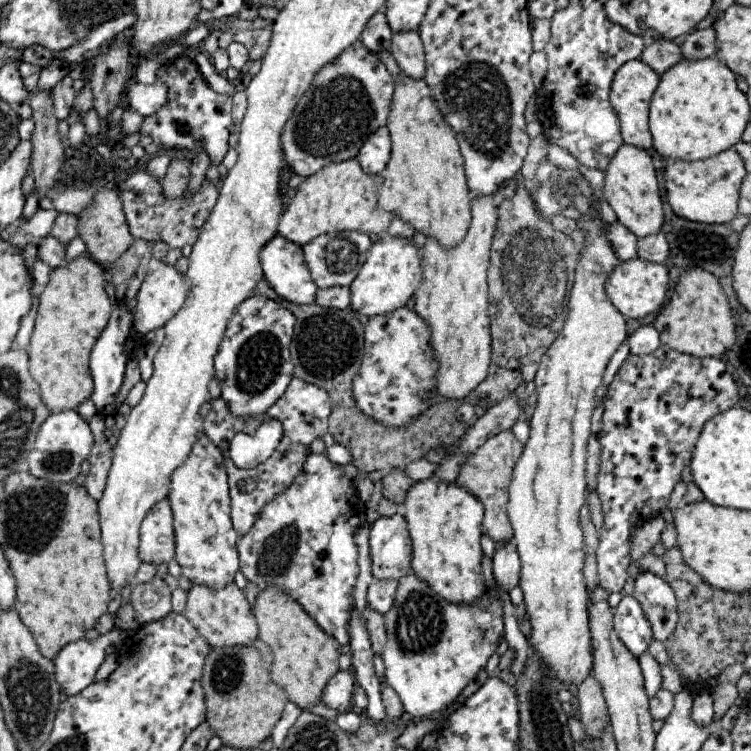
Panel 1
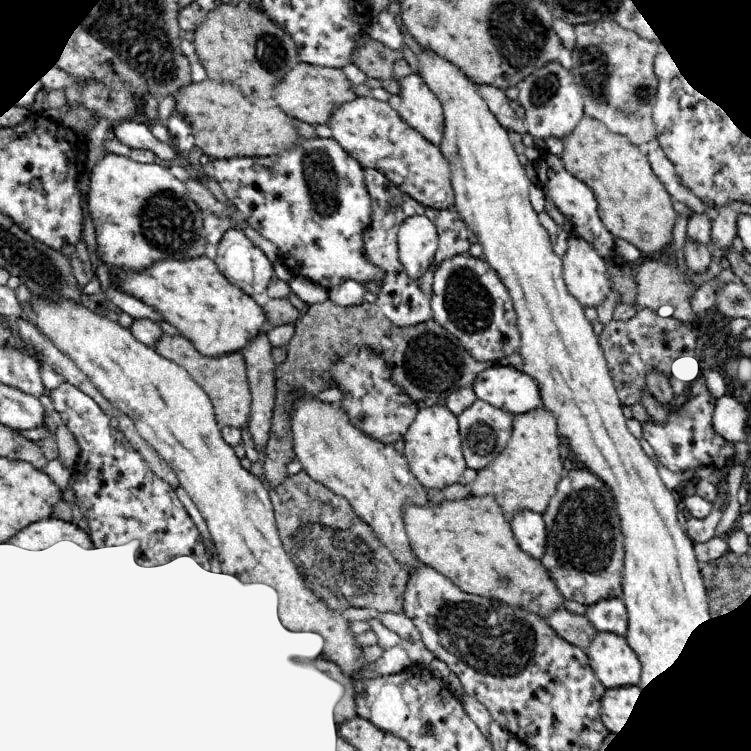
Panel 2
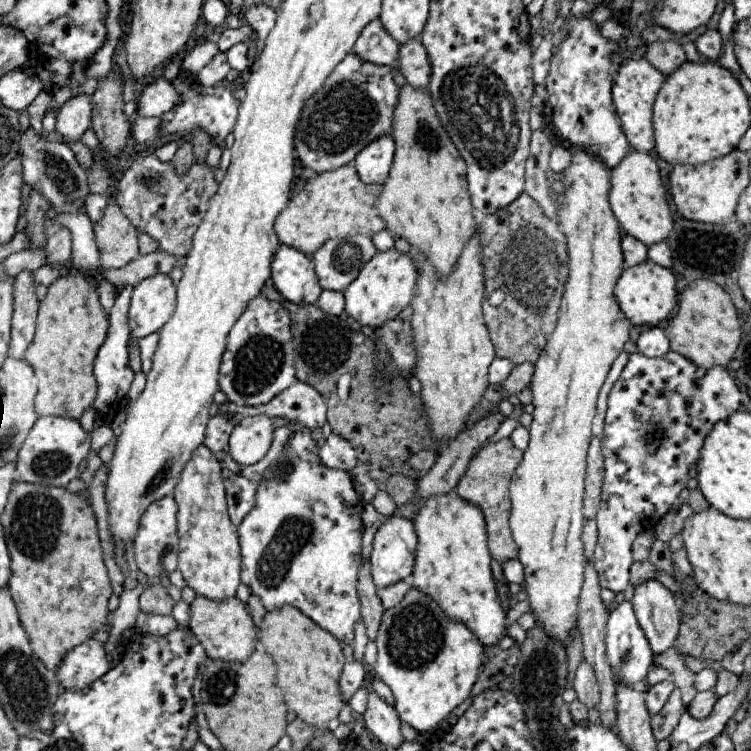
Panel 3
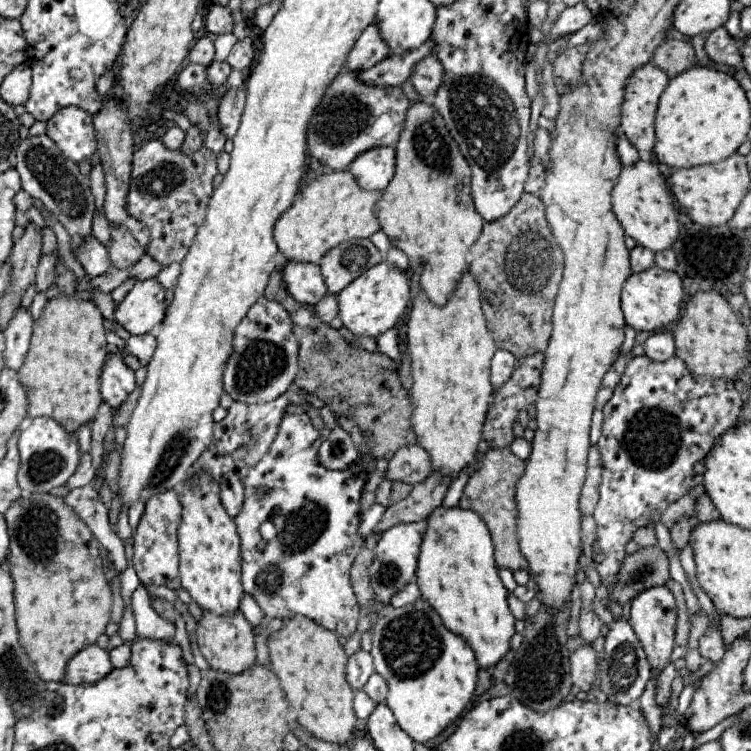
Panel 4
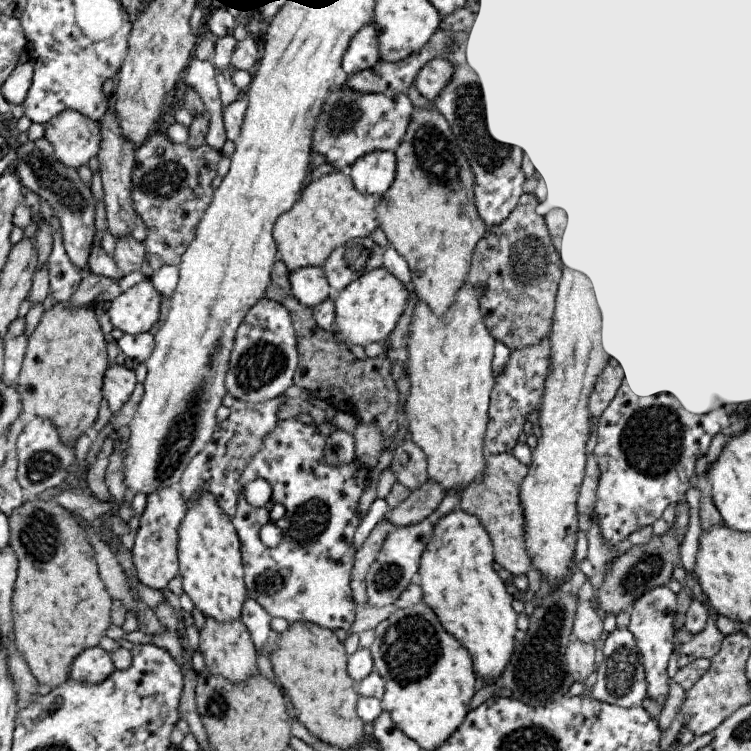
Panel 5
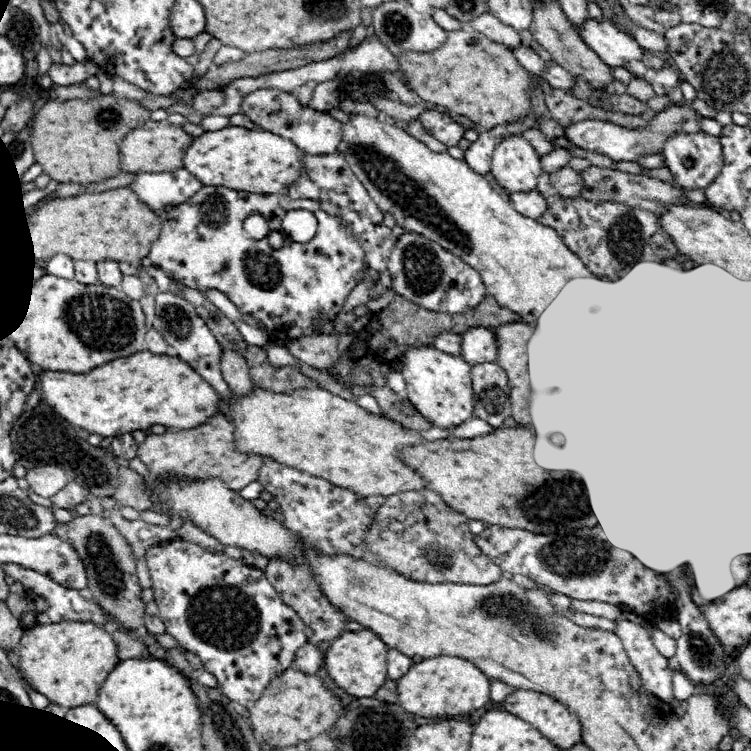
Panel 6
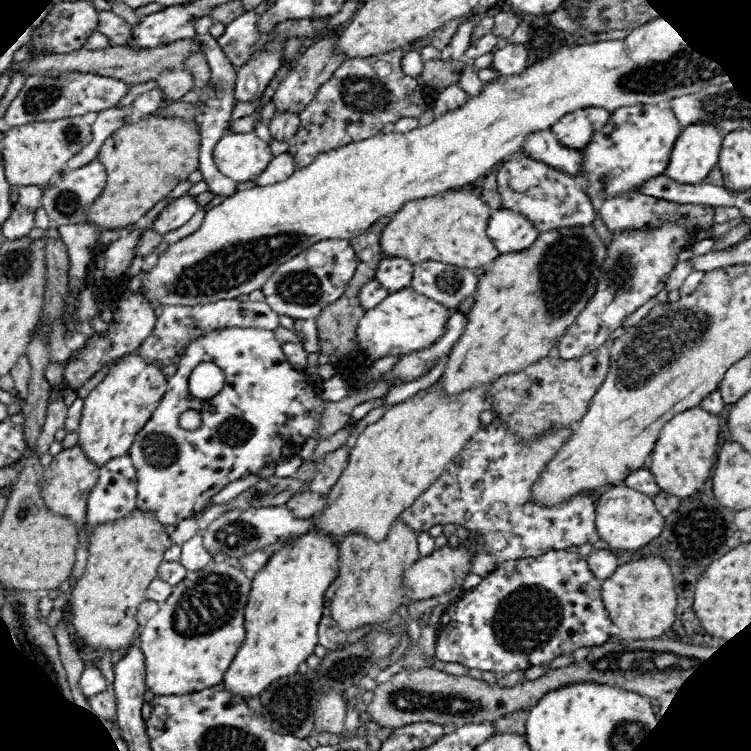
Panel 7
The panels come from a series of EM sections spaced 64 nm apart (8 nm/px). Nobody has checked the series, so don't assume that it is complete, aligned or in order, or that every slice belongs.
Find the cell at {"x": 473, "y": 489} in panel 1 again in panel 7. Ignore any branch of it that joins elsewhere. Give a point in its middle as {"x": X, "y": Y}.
{"x": 370, "y": 590}

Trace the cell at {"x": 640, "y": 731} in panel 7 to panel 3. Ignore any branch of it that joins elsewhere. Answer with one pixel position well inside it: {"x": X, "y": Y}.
{"x": 746, "y": 460}

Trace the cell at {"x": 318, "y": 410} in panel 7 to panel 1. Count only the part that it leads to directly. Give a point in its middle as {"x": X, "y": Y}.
{"x": 304, "y": 542}

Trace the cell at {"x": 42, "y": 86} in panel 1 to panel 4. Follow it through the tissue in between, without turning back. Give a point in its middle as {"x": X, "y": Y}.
{"x": 16, "y": 88}

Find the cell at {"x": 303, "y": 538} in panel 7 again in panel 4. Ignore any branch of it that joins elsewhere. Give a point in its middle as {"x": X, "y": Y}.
{"x": 456, "y": 572}

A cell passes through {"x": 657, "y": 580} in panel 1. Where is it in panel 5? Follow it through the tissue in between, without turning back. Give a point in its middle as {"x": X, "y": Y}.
{"x": 652, "y": 624}

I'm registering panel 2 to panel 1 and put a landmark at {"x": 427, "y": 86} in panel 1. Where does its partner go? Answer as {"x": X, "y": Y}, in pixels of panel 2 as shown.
{"x": 541, "y": 618}

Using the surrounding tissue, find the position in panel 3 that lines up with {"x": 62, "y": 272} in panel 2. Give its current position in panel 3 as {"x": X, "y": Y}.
{"x": 527, "y": 669}

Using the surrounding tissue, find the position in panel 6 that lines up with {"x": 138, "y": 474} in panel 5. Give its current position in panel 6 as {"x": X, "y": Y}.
{"x": 357, "y": 119}

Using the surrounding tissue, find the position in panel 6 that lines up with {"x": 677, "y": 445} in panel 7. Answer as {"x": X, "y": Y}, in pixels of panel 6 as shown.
{"x": 442, "y": 677}

